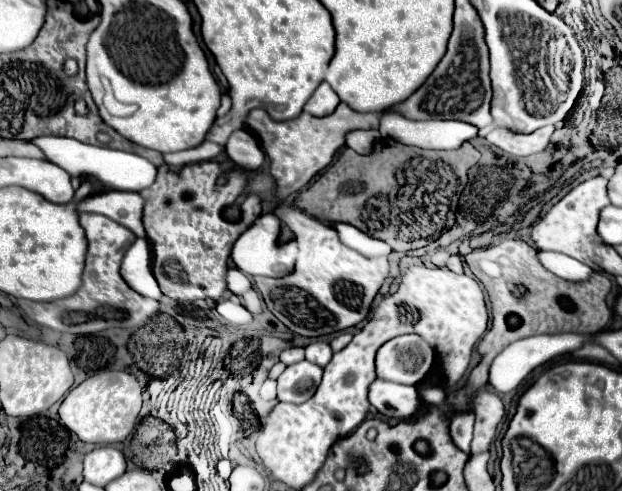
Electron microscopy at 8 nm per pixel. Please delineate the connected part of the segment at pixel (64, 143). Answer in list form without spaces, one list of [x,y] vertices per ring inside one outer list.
[[[53,135],[37,137],[37,139],[33,139],[33,143],[45,153],[45,159],[49,159],[55,165],[61,165],[61,169],[65,169],[71,177],[77,177],[77,179],[85,177],[97,185],[101,183],[105,189],[143,191],[143,189],[151,187],[155,181],[153,163],[135,155],[135,153],[115,151],[109,147],[97,147],[97,145],[81,143],[81,141],[71,139],[71,137],[53,137]]]

